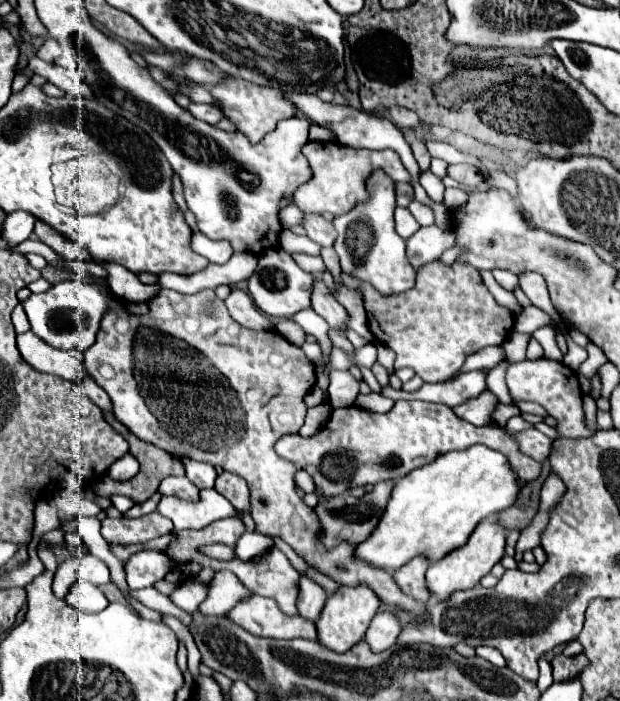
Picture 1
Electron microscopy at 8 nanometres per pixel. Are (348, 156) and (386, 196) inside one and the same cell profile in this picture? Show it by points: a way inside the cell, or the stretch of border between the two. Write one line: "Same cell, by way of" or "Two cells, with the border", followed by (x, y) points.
Two cells, with the border (333, 217), (348, 213), (354, 205), (368, 199), (365, 186), (366, 179), (376, 169), (383, 169), (395, 182)

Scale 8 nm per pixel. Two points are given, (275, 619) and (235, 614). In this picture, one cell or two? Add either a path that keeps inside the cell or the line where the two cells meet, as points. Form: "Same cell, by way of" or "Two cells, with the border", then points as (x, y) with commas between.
Same cell, by way of (240, 613)

